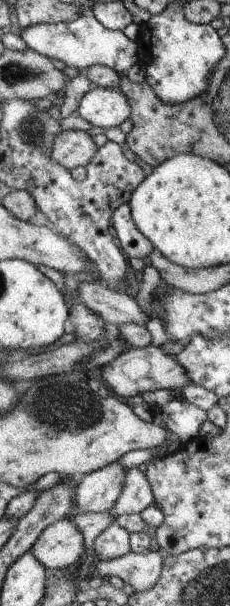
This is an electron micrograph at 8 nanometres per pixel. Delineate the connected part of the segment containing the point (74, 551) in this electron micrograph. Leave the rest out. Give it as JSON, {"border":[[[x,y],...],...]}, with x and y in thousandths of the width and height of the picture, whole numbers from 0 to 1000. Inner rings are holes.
{"border":[[[309,853],[257,856],[191,871],[135,908],[209,941],[335,932],[374,922],[387,909],[374,908],[365,881]]]}

